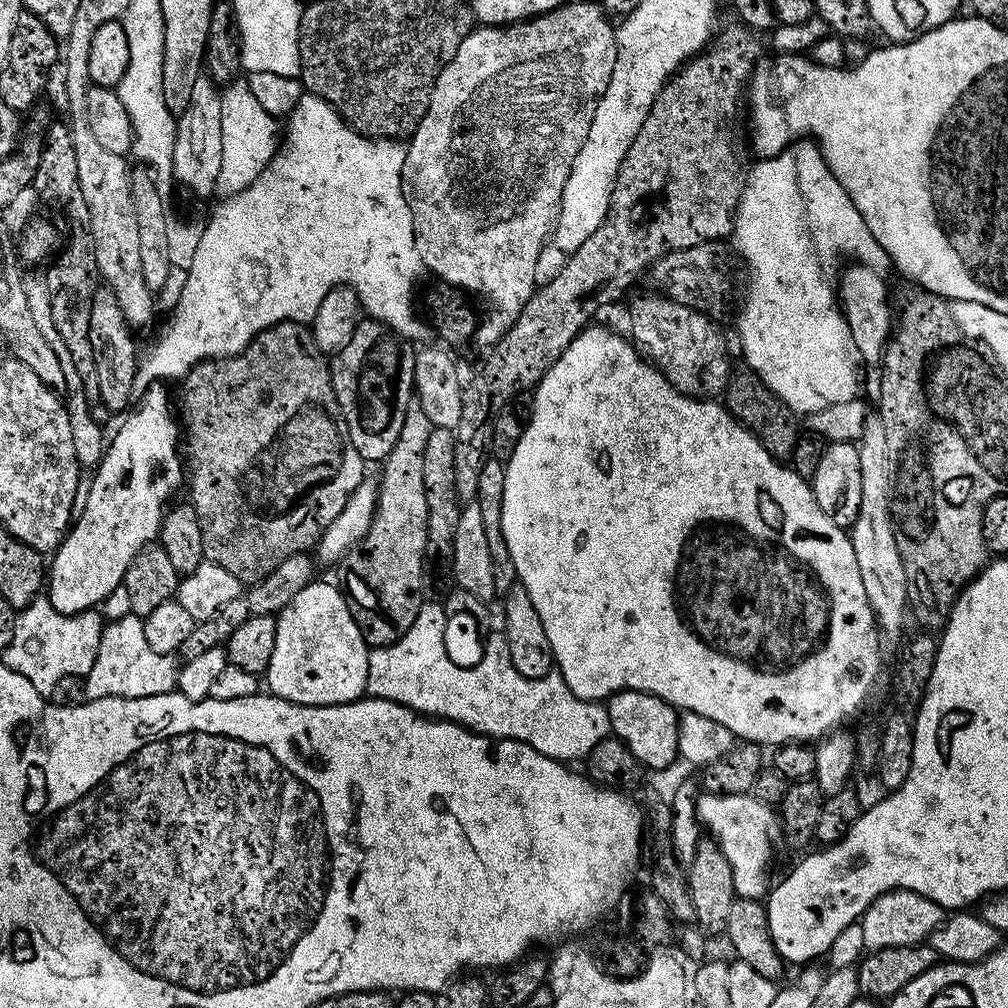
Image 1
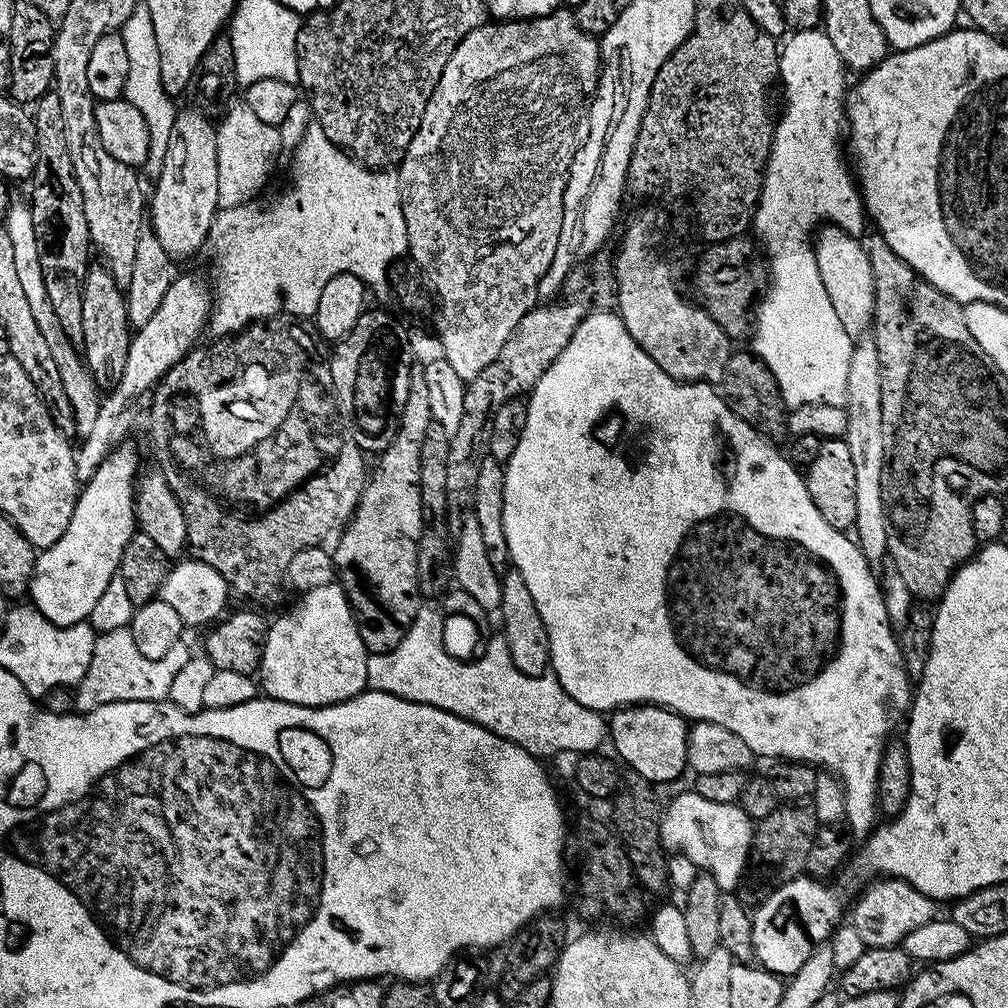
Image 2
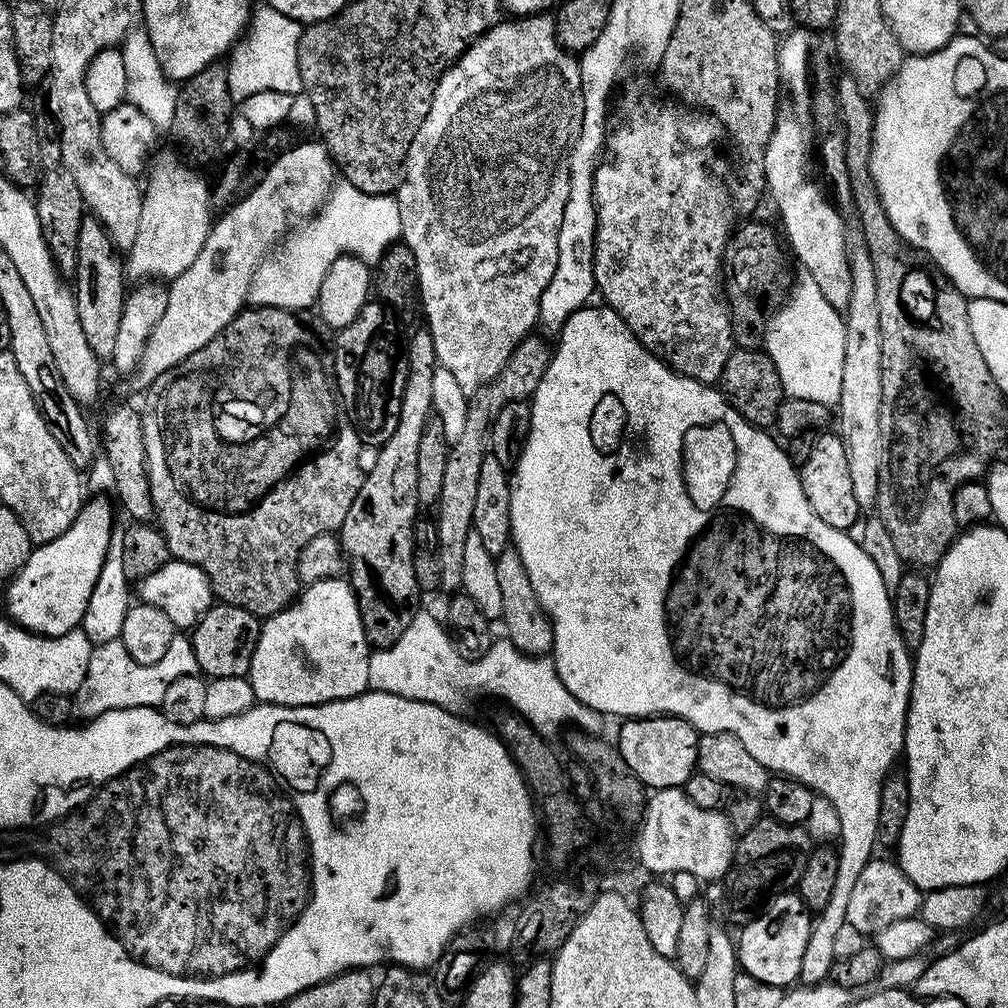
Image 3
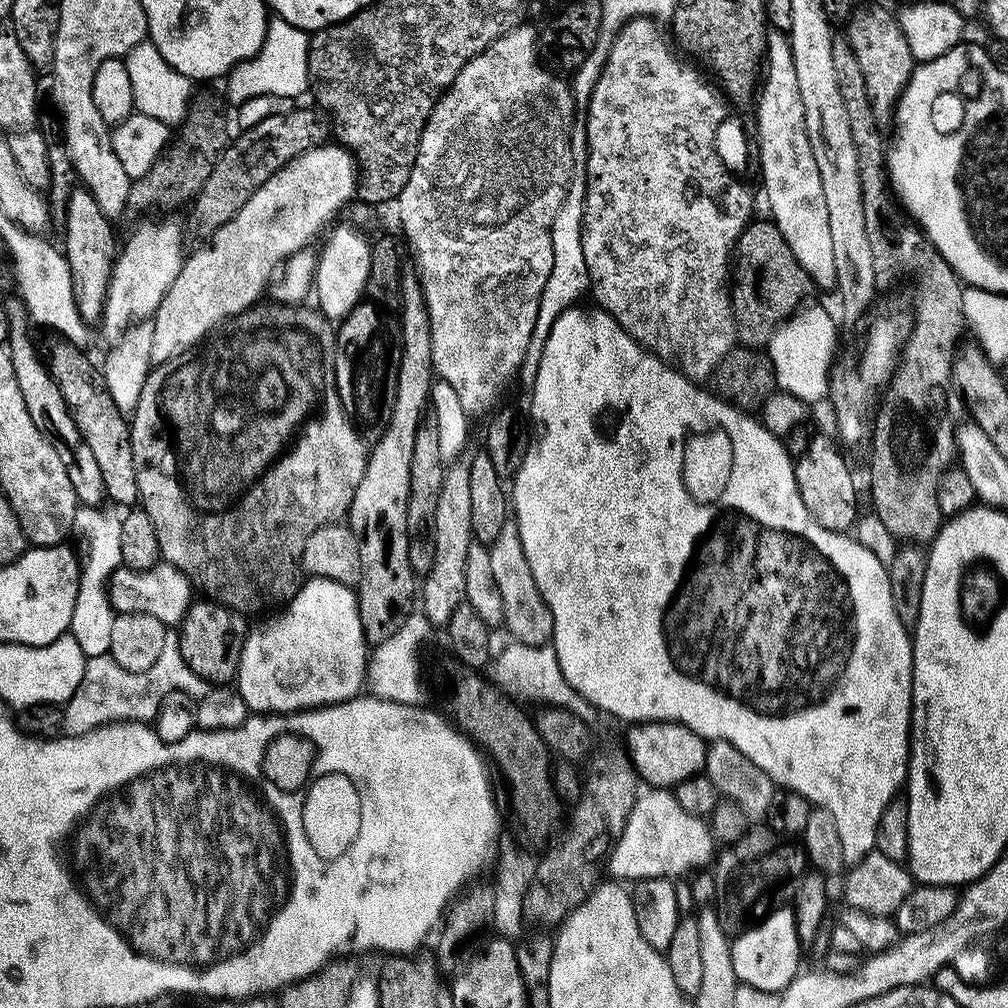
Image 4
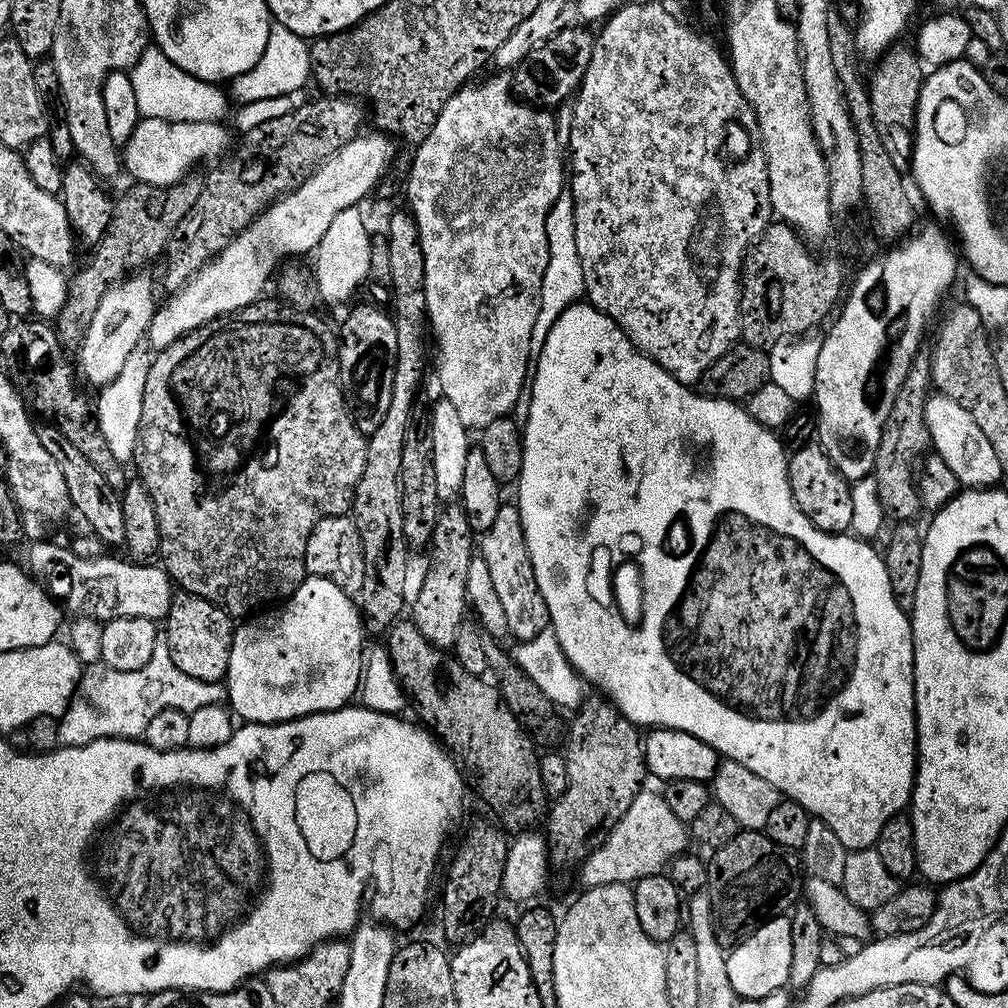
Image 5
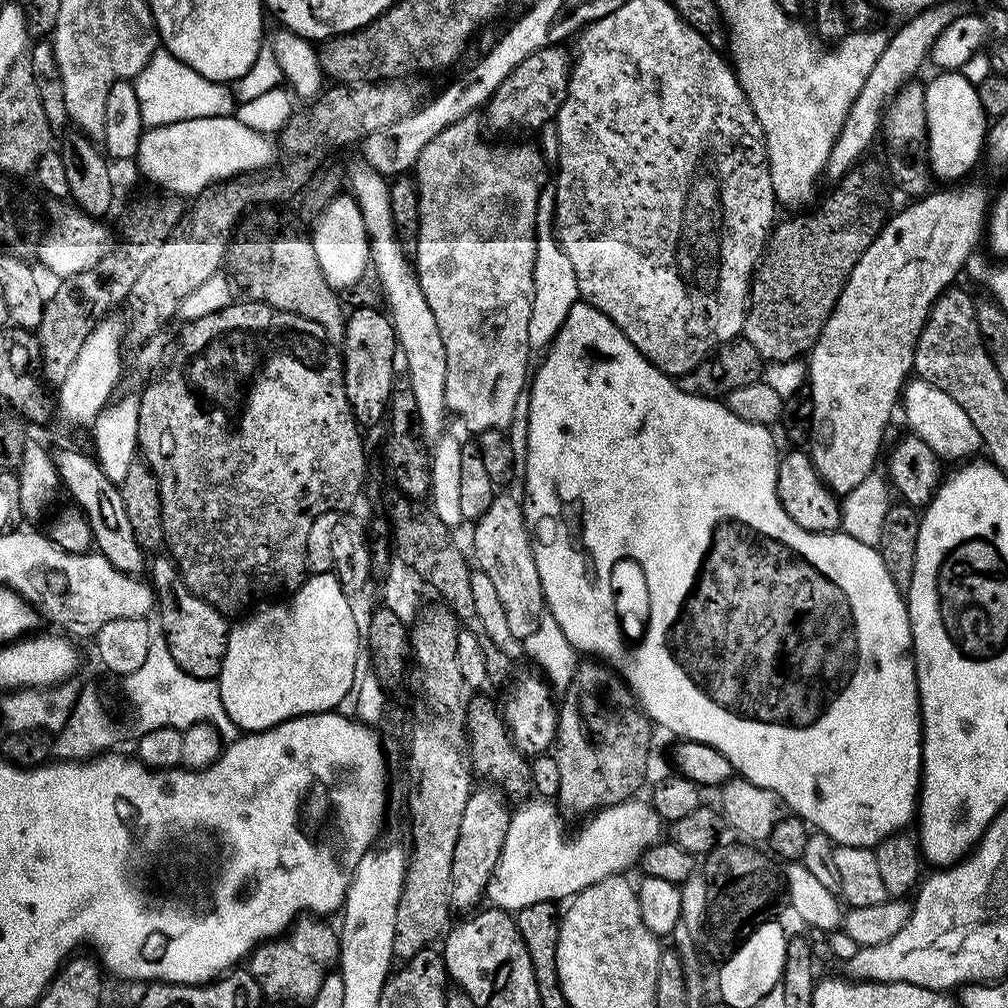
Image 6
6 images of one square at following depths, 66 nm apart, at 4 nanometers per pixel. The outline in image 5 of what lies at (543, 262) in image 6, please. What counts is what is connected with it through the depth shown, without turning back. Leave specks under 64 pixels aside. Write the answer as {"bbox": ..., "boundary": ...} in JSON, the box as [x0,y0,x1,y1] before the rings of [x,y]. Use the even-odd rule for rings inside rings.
{"bbox":[530,194,584,358],"boundary":[[[562,194],[554,202],[546,218],[546,238],[548,239],[546,274],[542,278],[538,318],[530,334],[530,354],[533,358],[538,358],[542,354],[546,334],[550,334],[550,326],[558,322],[558,314],[562,314],[571,304],[577,303],[584,296],[582,262],[578,262],[578,246],[574,242],[574,206],[571,195]]]}

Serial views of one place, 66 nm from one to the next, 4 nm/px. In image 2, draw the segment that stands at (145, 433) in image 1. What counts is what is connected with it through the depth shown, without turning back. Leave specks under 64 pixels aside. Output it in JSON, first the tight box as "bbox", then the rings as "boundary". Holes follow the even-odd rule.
{"bbox":[30,448,138,628],"boundary":[[[119,448],[108,453],[97,472],[83,485],[76,497],[66,534],[36,557],[30,600],[47,620],[59,628],[89,619],[102,592],[118,576],[124,547],[138,531],[136,456],[128,448]]]}

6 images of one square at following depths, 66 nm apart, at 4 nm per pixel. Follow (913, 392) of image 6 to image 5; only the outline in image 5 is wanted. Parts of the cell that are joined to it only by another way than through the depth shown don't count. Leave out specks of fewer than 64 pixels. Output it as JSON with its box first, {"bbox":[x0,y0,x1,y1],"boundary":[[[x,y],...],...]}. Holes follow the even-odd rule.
{"bbox":[922,395,1001,489],"boundary":[[[929,395],[922,404],[922,424],[928,429],[928,438],[935,455],[940,456],[942,462],[950,466],[950,470],[954,470],[965,489],[986,488],[1001,483],[998,454],[994,454],[994,446],[990,446],[986,434],[982,434],[974,418],[970,418],[969,412],[962,410],[962,406],[954,398]]]}

